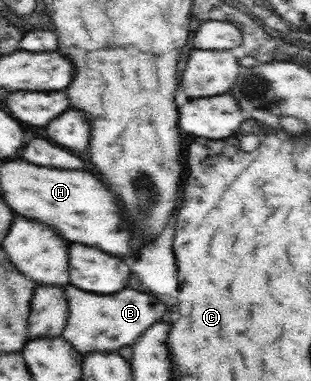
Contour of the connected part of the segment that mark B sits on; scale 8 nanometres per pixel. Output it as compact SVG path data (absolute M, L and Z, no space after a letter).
M68 285L64 291L70 313L62 337L83 356L93 351L116 352L121 347L132 345L138 339L138 335L160 322L166 311L162 301L136 289L122 289L112 295L96 295Z

